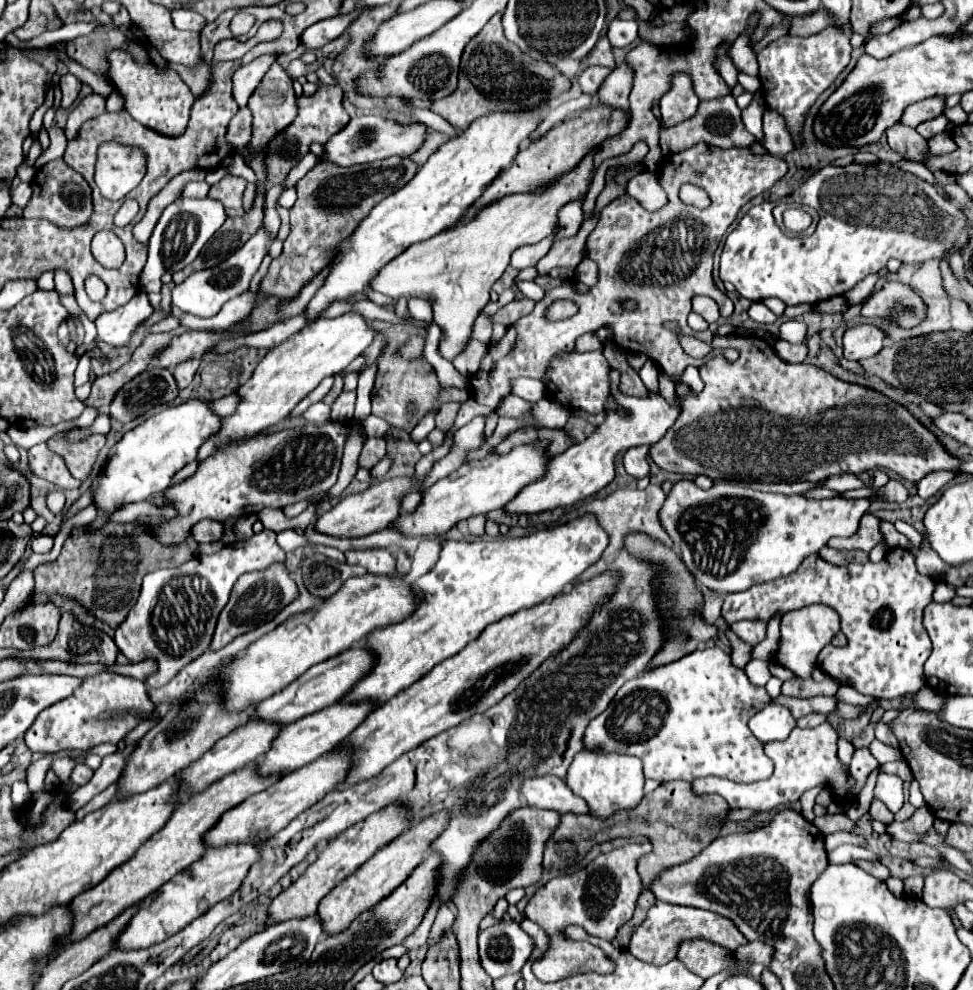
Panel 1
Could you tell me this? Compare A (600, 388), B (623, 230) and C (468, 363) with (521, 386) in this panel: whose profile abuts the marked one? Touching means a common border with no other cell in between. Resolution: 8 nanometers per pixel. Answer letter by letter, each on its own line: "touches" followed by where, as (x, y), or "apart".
A: touches (544, 387)
B: touches (520, 377)
C: apart

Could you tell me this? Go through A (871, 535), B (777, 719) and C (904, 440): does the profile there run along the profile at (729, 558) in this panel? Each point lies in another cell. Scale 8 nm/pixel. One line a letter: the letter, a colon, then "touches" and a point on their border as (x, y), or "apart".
A: touches (849, 536)
B: apart
C: touches (734, 482)

